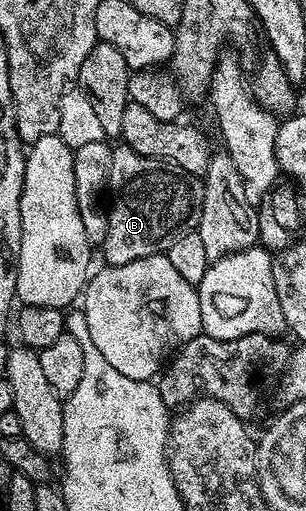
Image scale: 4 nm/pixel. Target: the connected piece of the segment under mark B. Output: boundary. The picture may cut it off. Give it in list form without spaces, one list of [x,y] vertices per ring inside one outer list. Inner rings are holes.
[[[120,143],[112,150],[112,166],[108,176],[107,188],[112,193],[112,206],[106,209],[108,230],[104,233],[104,257],[108,265],[125,265],[140,257],[147,257],[157,252],[156,245],[167,246],[169,240],[185,228],[188,216],[193,216],[198,205],[198,194],[202,189],[199,176],[189,175],[171,164],[155,157],[142,157],[129,145]]]

